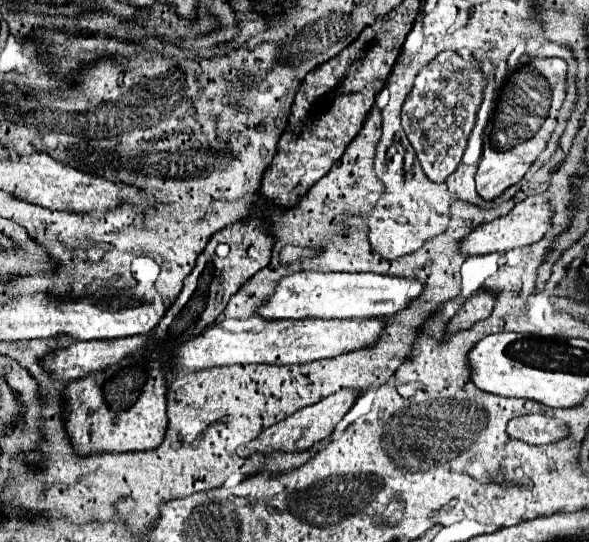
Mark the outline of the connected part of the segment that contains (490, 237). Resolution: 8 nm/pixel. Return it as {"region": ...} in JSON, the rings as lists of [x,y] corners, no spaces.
{"region":[[[545,194],[529,196],[523,202],[517,202],[509,214],[499,216],[493,222],[481,224],[475,230],[471,230],[465,238],[459,240],[459,250],[471,256],[471,254],[489,254],[489,252],[505,252],[511,248],[521,248],[537,242],[547,232],[549,222],[551,222],[549,198]]]}

